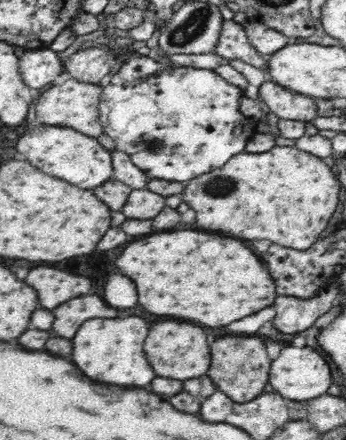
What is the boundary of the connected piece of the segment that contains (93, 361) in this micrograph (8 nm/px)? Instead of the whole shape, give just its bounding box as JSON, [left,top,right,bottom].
[72,316,154,386]

